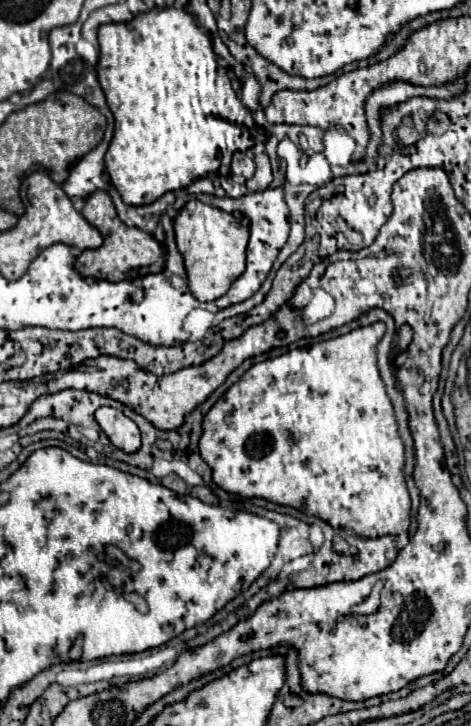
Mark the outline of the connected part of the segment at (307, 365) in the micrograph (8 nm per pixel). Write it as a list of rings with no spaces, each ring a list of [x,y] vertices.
[[[374,322],[372,326],[356,328],[338,338],[316,342],[308,350],[298,350],[298,348],[290,350],[288,354],[258,362],[250,370],[246,370],[244,376],[236,384],[232,384],[228,392],[210,408],[202,424],[204,432],[200,438],[200,454],[204,462],[212,468],[214,482],[220,488],[228,490],[230,494],[238,494],[244,498],[258,496],[258,498],[266,498],[276,504],[294,506],[298,510],[304,510],[306,514],[326,520],[332,528],[352,528],[358,536],[376,538],[376,536],[406,532],[410,526],[410,494],[406,488],[406,472],[404,472],[404,442],[398,434],[394,406],[392,406],[390,396],[386,394],[386,386],[380,378],[378,360],[376,360],[376,346],[382,340],[384,332],[386,332],[384,322]]]

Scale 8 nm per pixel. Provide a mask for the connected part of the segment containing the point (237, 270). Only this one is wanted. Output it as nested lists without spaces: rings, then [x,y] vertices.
[[[188,200],[174,218],[174,232],[178,250],[184,258],[188,286],[194,298],[200,302],[210,302],[226,294],[230,284],[246,268],[248,226],[244,226],[234,214],[208,206],[200,200]]]

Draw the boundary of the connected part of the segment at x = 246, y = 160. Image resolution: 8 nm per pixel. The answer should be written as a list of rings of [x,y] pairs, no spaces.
[[[236,152],[232,156],[232,172],[244,178],[250,178],[254,174],[254,160],[250,156],[246,156],[244,152]]]

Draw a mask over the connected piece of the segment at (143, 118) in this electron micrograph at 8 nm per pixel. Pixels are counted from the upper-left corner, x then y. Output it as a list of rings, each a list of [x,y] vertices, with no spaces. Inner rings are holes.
[[[154,8],[152,12],[142,12],[128,24],[102,24],[98,42],[98,82],[116,120],[104,164],[124,204],[152,204],[166,192],[186,188],[192,180],[218,172],[224,150],[232,154],[234,150],[248,150],[254,146],[254,118],[236,92],[232,92],[227,70],[218,65],[210,38],[196,26],[192,14],[178,8]],[[228,136],[238,136],[238,142],[226,146]]]

